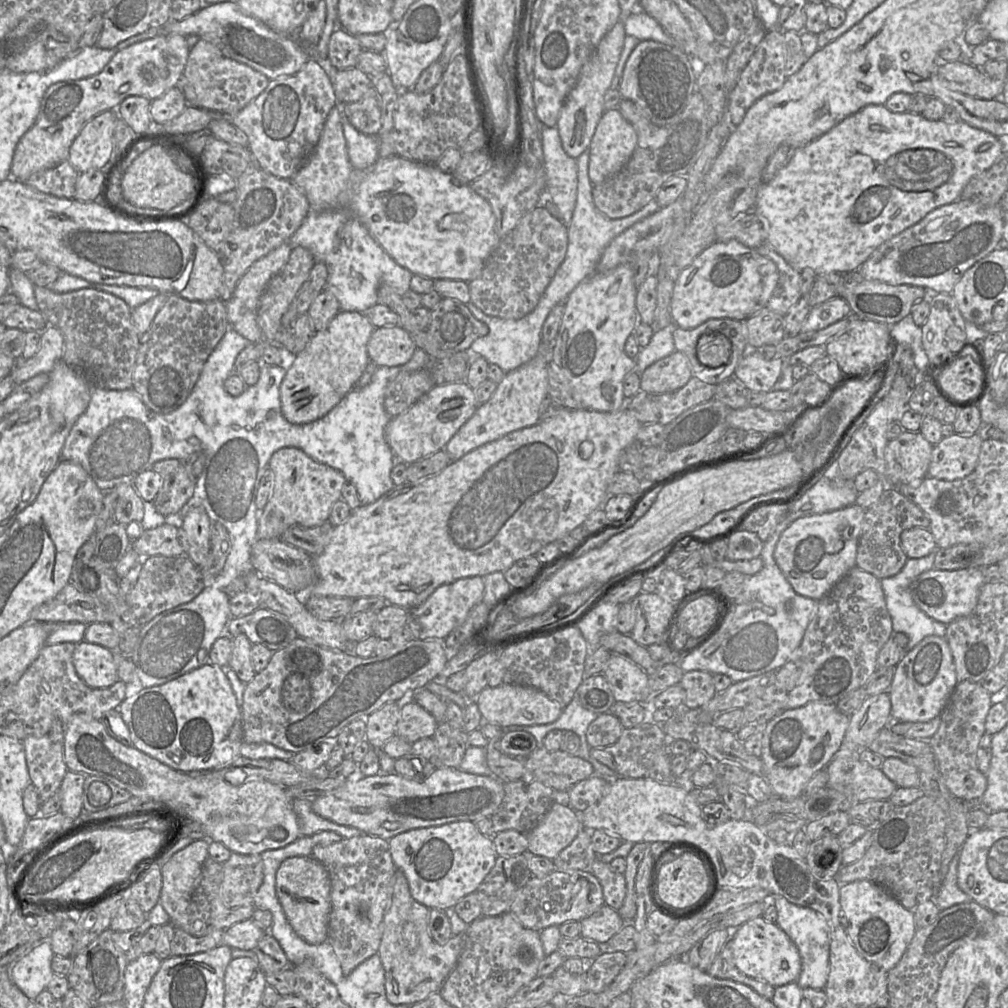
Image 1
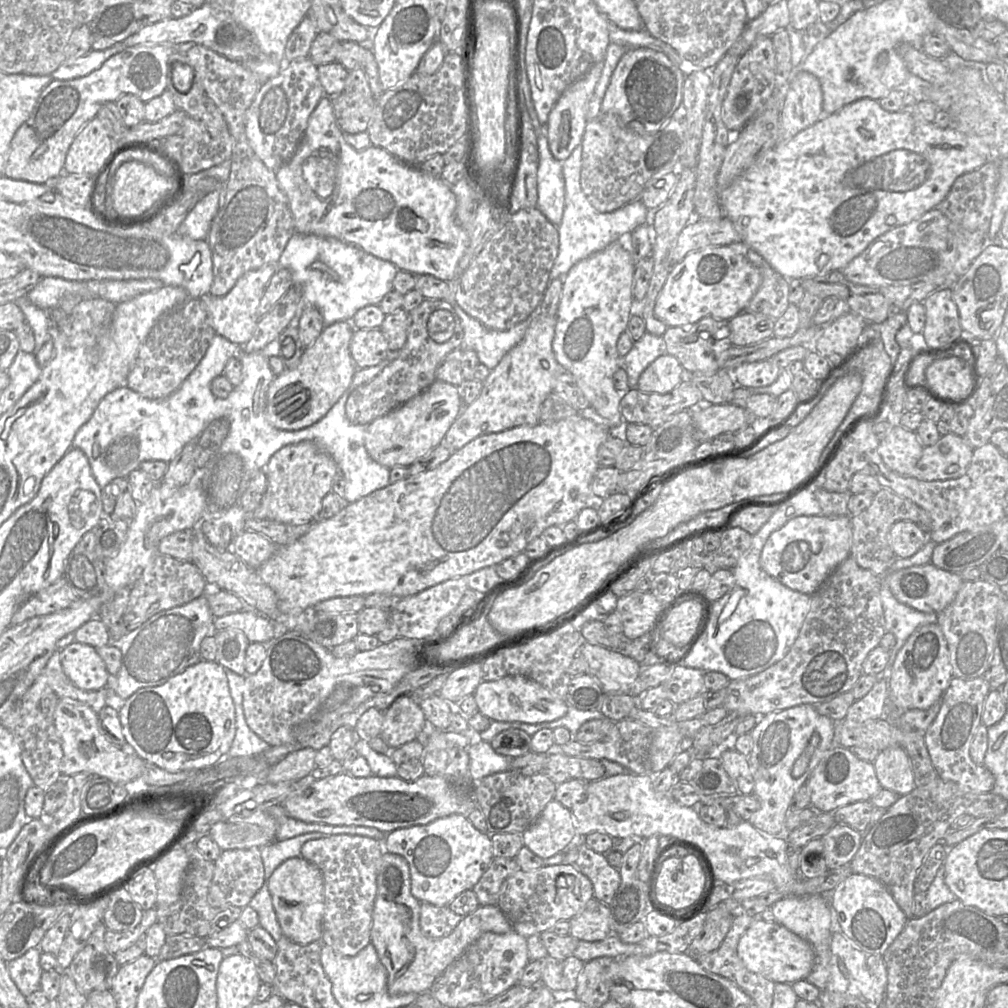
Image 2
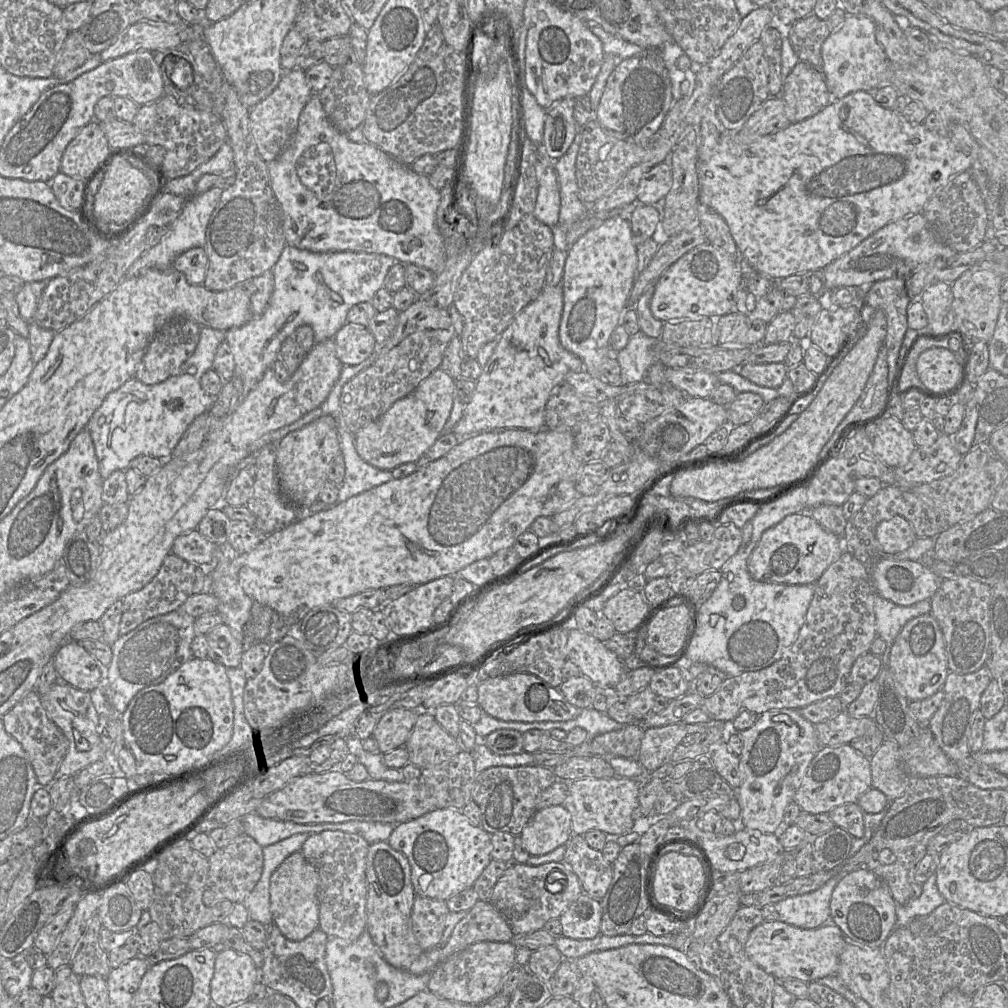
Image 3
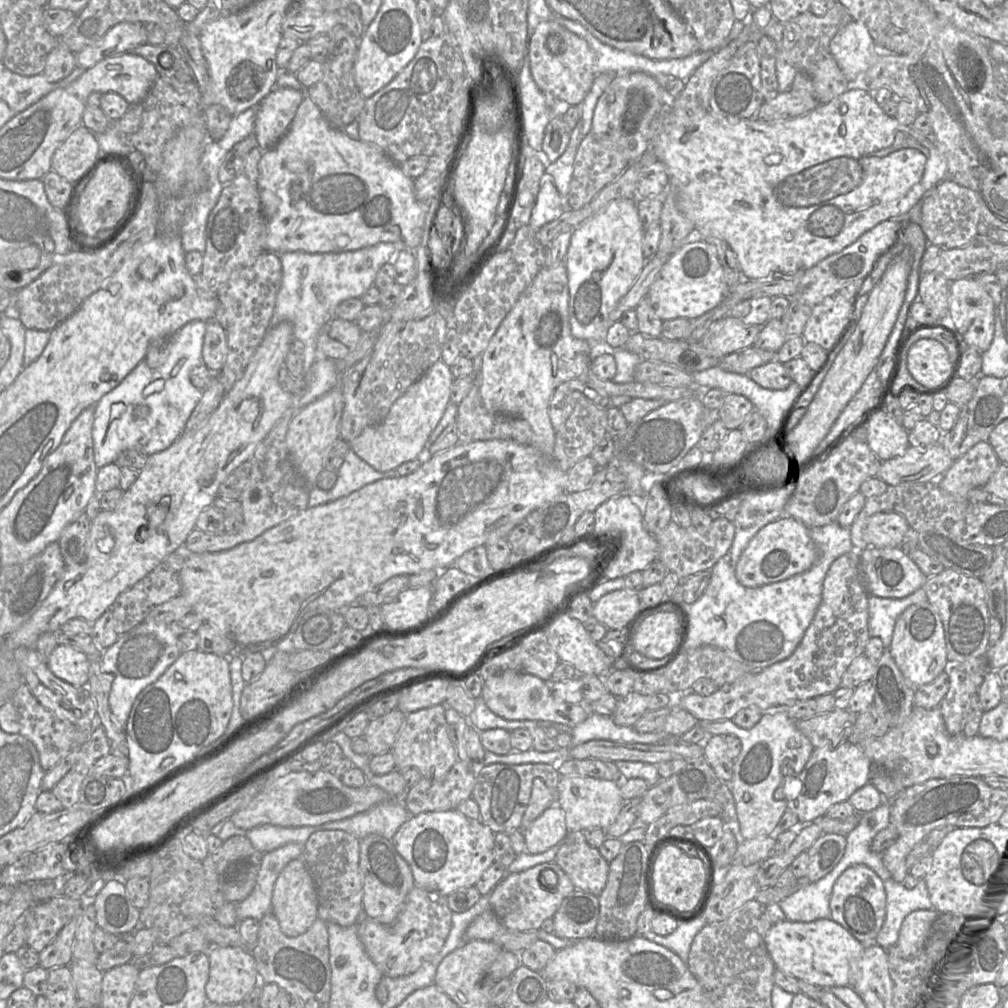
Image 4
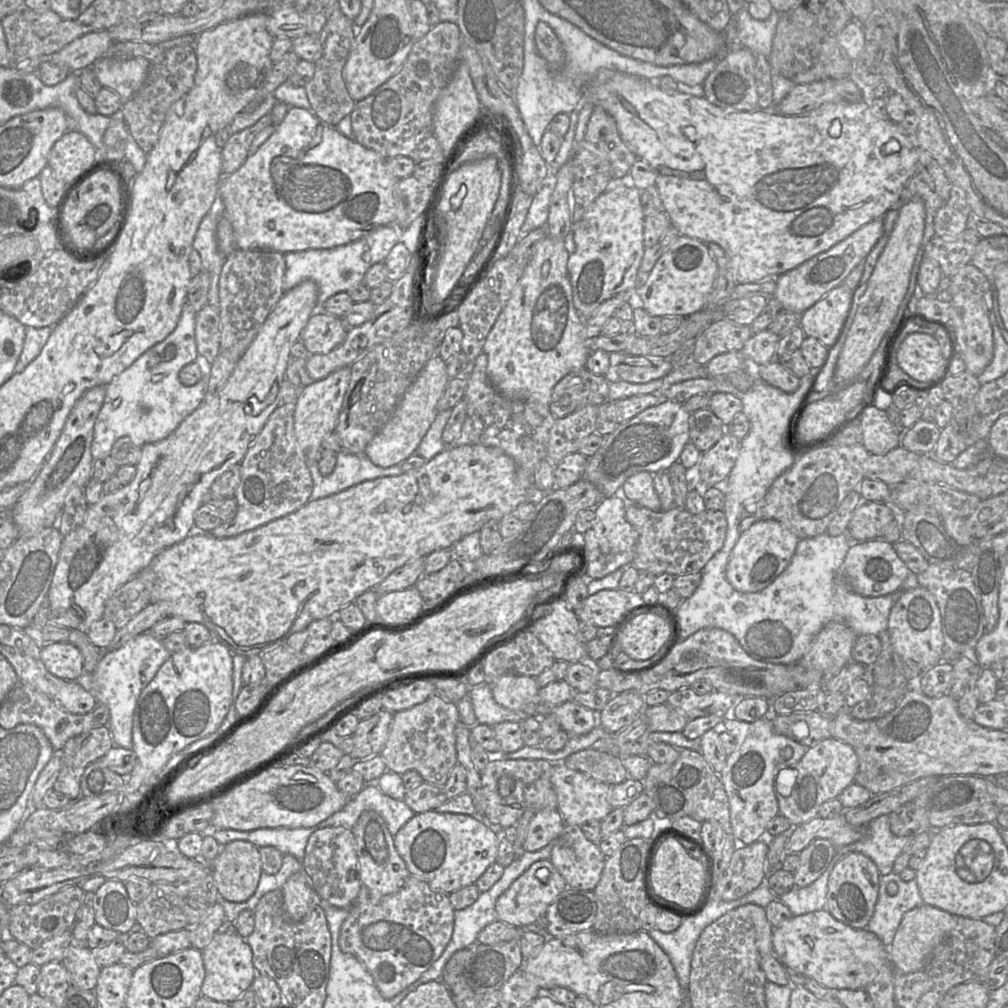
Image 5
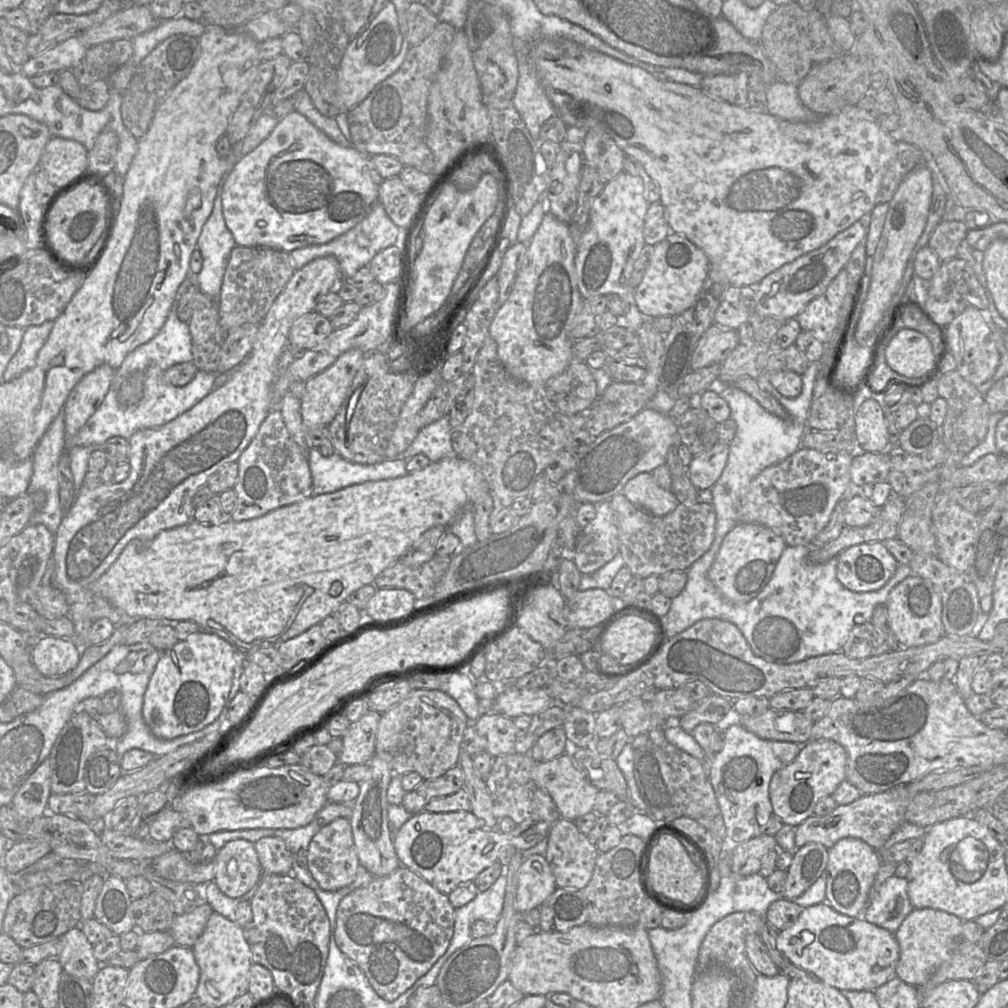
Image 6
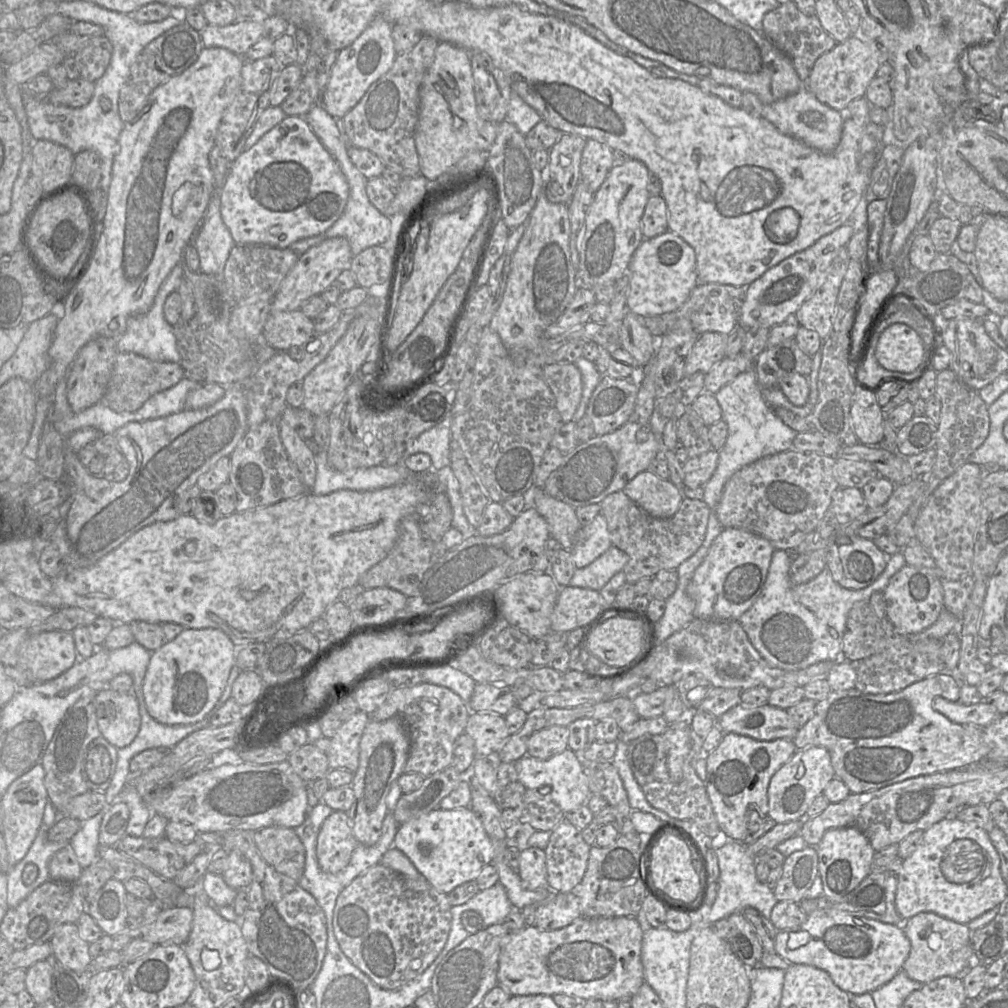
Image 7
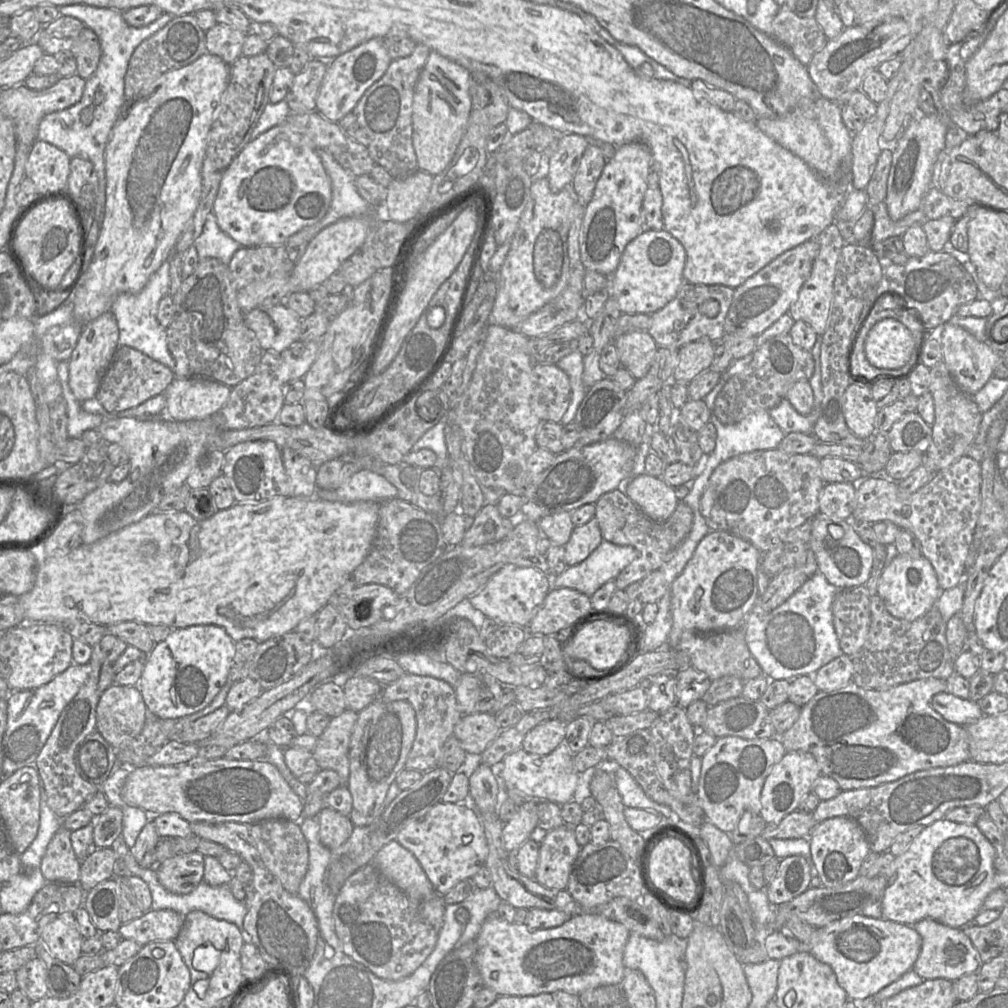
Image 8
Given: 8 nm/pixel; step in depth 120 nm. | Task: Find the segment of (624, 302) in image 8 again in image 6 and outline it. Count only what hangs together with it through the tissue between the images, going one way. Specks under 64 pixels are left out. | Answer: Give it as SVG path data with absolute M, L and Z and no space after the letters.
M670 232L664 240L648 247L648 265L634 291L639 311L645 318L681 314L695 303L709 271L709 261L703 250L685 236Z

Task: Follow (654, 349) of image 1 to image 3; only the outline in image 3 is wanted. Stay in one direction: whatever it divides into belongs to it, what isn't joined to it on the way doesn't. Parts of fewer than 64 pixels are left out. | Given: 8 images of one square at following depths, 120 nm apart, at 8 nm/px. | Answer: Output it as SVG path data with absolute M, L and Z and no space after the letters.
M641 330L630 336L628 344L617 353L616 358L621 368L622 385L645 379L648 369L655 362L654 346L657 341Z

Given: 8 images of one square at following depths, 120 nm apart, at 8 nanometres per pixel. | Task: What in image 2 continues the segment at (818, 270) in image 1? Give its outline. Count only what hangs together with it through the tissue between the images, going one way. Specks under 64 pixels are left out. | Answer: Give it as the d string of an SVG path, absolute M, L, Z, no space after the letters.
M861 98L831 115L822 116L814 125L768 149L751 167L721 191L719 199L724 216L733 222L743 243L758 252L783 277L789 280L802 279L823 275L834 270L841 271L876 238L895 227L918 219L927 211L937 207L945 199L959 176L981 167L986 162L988 159L969 144L968 137L962 132L954 128L939 128L933 123L919 121L911 113L886 111L877 100Z

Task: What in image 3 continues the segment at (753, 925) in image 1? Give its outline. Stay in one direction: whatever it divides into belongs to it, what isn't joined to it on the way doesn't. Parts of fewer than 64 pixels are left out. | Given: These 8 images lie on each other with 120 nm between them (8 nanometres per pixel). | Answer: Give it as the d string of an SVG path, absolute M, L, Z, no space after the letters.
M765 920L750 932L745 951L756 965L777 981L799 979L809 983L837 974L839 956L846 941L837 925L801 929L780 920Z

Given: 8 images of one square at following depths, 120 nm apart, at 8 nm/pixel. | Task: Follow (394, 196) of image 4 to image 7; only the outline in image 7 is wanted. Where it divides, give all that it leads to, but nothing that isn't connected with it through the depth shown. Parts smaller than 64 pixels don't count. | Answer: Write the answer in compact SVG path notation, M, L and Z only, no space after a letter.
M287 116L283 121L263 135L249 150L244 150L230 164L230 170L225 178L220 194L220 213L236 245L268 245L275 248L289 248L294 242L313 237L328 230L343 214L349 198L349 185L338 163L322 145L312 131L305 116Z

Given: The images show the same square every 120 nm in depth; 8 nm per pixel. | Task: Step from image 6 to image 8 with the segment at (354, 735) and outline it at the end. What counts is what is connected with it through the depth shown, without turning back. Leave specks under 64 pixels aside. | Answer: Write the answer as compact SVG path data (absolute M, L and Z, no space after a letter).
M346 709L339 716L331 718L325 731L317 738L312 754L320 770L334 770L342 786L347 786L350 775L350 737L358 719L358 713Z

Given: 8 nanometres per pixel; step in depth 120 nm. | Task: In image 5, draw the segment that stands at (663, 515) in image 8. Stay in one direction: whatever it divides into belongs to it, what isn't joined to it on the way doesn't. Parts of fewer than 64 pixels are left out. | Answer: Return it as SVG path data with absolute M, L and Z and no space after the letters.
M641 471L627 478L622 485L622 496L628 503L635 503L653 511L661 510L650 472Z

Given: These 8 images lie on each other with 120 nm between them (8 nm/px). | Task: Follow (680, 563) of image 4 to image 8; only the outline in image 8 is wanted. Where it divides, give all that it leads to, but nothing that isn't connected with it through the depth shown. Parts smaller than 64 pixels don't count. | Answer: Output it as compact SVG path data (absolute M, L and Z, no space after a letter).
M623 488L606 492L595 502L595 518L604 540L617 545L633 546L638 556L615 578L617 589L624 590L634 582L640 582L649 573L659 570L667 562L689 534L693 512L683 501L679 501L673 514L664 522L648 518L626 495Z

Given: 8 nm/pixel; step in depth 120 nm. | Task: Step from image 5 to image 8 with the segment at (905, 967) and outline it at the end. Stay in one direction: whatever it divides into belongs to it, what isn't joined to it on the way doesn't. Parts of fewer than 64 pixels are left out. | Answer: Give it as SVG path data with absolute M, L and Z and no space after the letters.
M923 919L913 925L922 938L920 954L912 968L924 980L946 979L956 981L977 973L983 964L979 953L962 928L951 928L932 919Z

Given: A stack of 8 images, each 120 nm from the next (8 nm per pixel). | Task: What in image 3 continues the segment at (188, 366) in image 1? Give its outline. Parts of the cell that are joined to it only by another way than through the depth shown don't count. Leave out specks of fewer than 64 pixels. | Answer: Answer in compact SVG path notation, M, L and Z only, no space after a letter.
M176 317L163 324L149 343L134 377L146 385L154 385L178 374L181 366L195 351L200 330L201 326L188 318Z

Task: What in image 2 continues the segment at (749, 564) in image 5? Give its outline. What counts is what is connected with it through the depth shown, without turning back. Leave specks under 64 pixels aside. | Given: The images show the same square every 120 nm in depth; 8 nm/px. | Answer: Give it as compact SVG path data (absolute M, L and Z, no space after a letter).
M849 514L837 517L824 515L798 516L789 520L768 537L760 554L760 566L770 576L792 590L813 594L825 579L850 556L852 525Z

